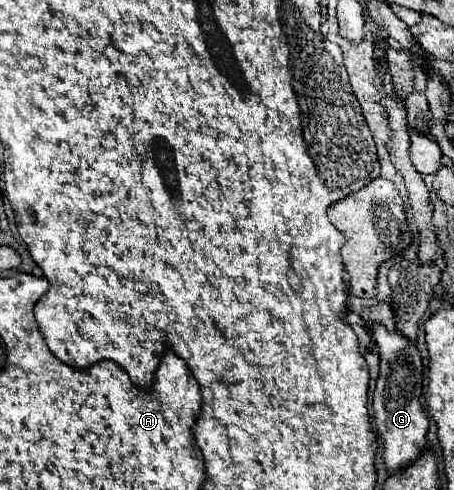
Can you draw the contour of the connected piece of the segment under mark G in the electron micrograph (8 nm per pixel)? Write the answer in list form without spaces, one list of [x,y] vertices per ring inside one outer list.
[[[381,323],[369,325],[371,339],[379,349],[381,369],[377,379],[377,389],[373,393],[373,413],[377,423],[377,433],[383,437],[383,459],[391,473],[405,467],[405,463],[419,457],[421,449],[417,443],[427,443],[425,435],[429,429],[429,417],[421,403],[423,389],[423,363],[421,353],[413,341],[409,341],[399,331],[387,331]]]

